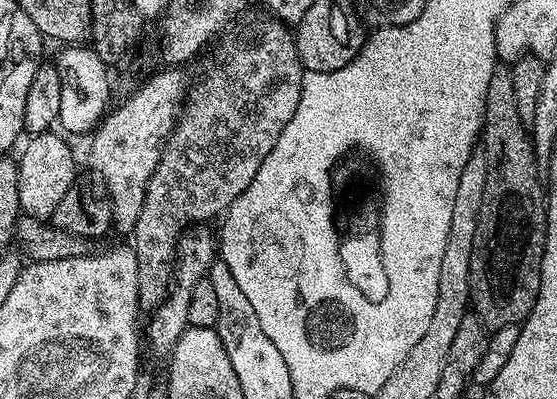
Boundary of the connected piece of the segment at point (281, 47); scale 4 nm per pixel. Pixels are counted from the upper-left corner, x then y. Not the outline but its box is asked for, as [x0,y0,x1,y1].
[131,22,304,313]

